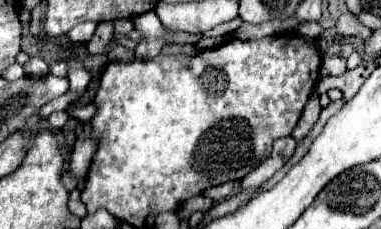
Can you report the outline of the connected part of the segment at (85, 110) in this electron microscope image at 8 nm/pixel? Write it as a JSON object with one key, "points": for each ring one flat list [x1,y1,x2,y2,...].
{"points":[[90,103,90,105,84,105,84,107,68,107,66,109,68,111,68,115,70,117,76,117,78,121,88,121,88,119,92,119,92,115,96,113,96,107,94,107,94,103]]}

